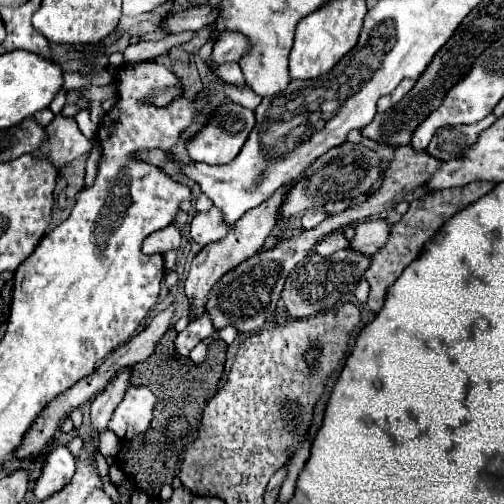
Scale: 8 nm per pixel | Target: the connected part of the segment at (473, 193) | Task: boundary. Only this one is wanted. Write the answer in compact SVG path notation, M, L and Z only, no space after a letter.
M472 182L468 186L458 186L458 188L446 188L446 190L436 190L436 192L428 192L424 198L412 200L408 212L402 216L400 222L396 222L392 226L390 238L386 242L386 246L382 246L372 260L372 266L368 268L366 280L370 284L370 298L368 298L368 306L378 312L384 306L386 300L386 292L388 288L396 282L396 278L402 274L402 270L420 254L422 246L444 226L446 220L450 220L454 214L458 214L460 210L464 210L468 204L476 202L478 198L482 198L486 192L490 192L496 184L494 182Z

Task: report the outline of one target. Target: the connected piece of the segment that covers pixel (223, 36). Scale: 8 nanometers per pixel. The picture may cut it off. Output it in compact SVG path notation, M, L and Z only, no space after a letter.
M224 30L218 34L216 42L214 42L214 50L212 50L212 64L222 66L226 62L240 62L240 58L244 54L248 54L252 48L250 40L240 34L240 32L232 32L232 30Z

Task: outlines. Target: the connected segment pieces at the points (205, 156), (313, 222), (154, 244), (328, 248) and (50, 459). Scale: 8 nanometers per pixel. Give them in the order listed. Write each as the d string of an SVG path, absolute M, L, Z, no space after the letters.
M224 104L212 114L208 126L192 142L188 142L188 154L194 162L228 164L238 156L238 152L242 150L244 142L248 140L248 134L252 128L254 128L254 112L252 110L248 110L240 104Z
M308 210L308 212L302 216L302 226L304 226L304 230L316 228L324 218L326 218L326 214L324 214L324 212L314 212L314 210L310 212L310 210Z
M168 226L168 228L162 228L154 234L150 234L146 240L144 240L144 246L142 250L146 254L164 254L168 250L176 250L180 246L180 230L176 226Z
M336 230L332 234L328 234L322 242L316 244L316 252L320 256L332 256L334 252L342 250L342 248L348 248L350 246L350 240L342 234L342 230Z
M66 446L54 448L46 456L42 474L40 474L40 478L36 480L36 486L34 486L34 496L38 500L50 498L52 494L60 492L72 480L74 472L76 472L76 460L70 454L70 450Z

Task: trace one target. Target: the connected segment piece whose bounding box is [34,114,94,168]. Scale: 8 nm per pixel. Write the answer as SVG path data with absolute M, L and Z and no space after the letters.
M56 114L54 120L46 126L48 130L48 142L40 146L40 150L34 152L34 156L50 156L54 166L68 164L70 160L78 156L88 156L94 150L94 140L86 138L76 120L70 116Z

